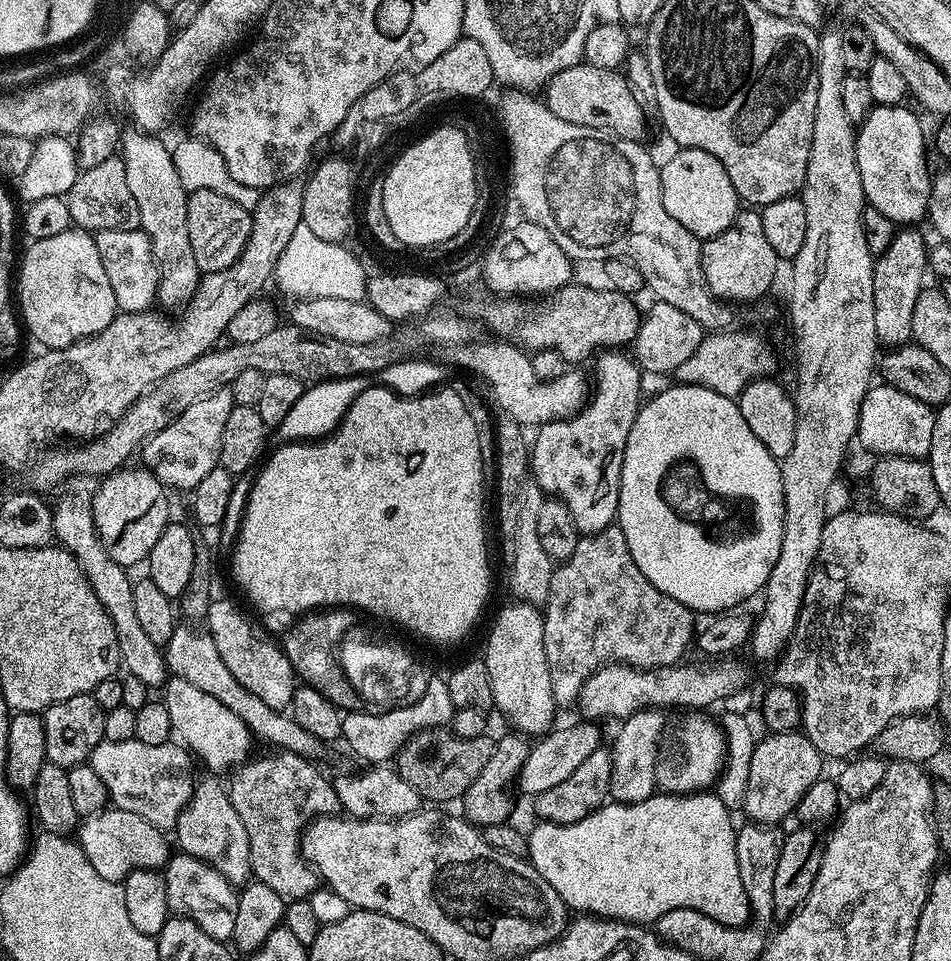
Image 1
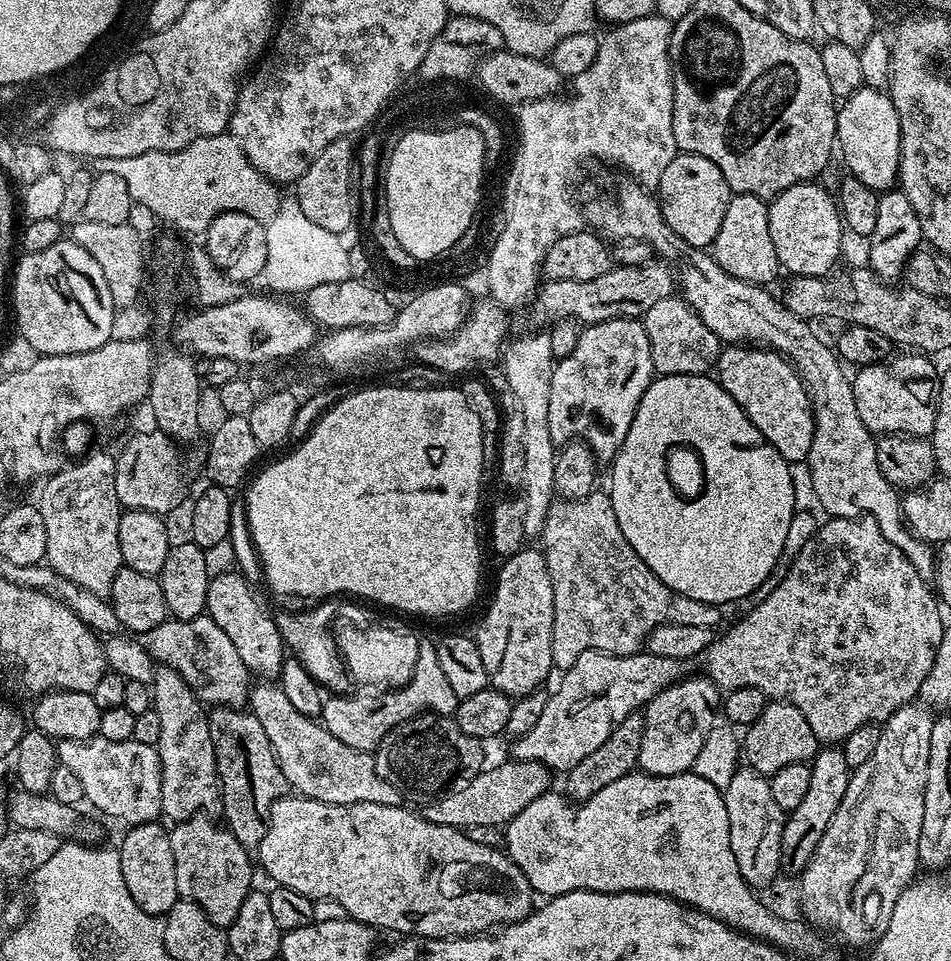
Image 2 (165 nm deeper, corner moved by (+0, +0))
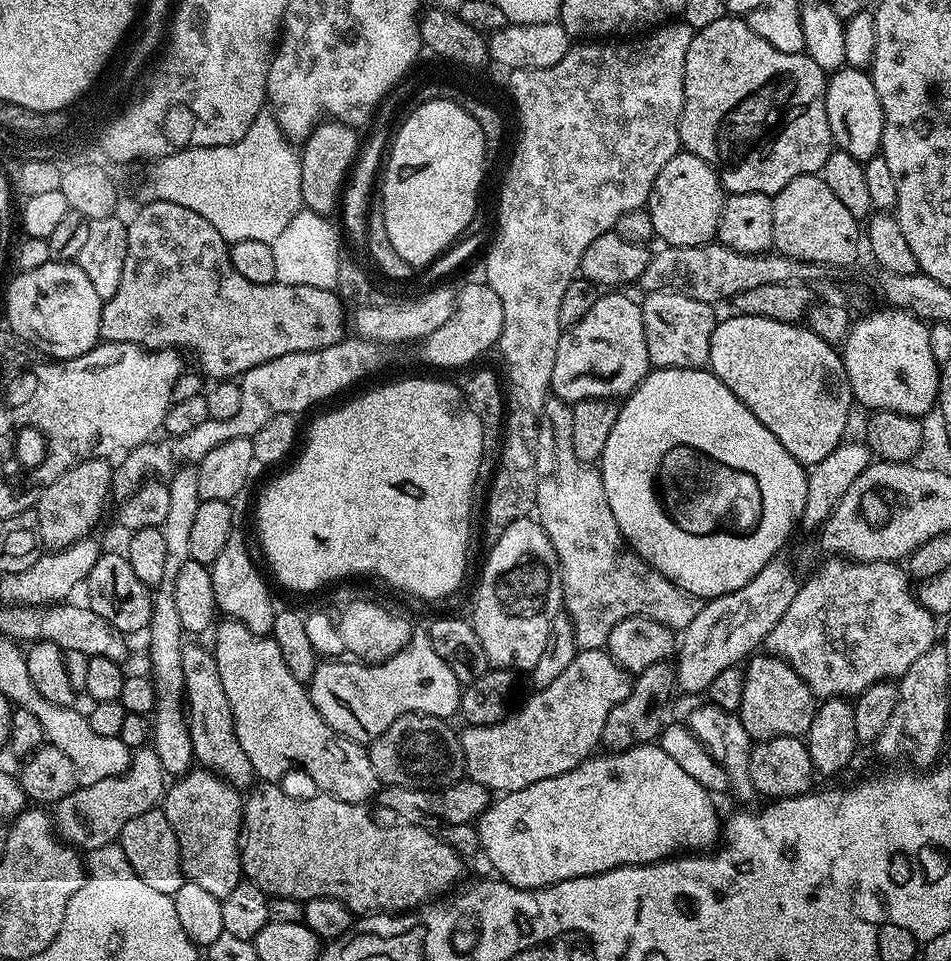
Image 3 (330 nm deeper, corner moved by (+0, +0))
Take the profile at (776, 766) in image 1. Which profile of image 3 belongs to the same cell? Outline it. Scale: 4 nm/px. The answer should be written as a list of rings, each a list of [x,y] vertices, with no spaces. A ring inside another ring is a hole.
[[[771,654],[760,655],[753,655],[744,668],[746,690],[742,692],[738,715],[742,726],[746,726],[746,734],[754,742],[805,735],[818,707],[816,697],[808,683],[785,660]]]

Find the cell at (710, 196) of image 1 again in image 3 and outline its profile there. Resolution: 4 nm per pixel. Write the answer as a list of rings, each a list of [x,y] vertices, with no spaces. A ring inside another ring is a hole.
[[[679,151],[654,178],[652,192],[648,195],[646,211],[653,220],[653,230],[657,237],[664,239],[665,245],[698,246],[711,244],[716,240],[720,212],[724,209],[726,193],[715,170],[693,152]]]

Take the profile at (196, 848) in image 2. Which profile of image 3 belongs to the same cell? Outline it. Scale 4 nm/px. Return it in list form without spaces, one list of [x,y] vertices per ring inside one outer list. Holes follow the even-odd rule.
[[[201,766],[193,767],[191,772],[179,777],[176,784],[167,789],[162,801],[162,810],[166,814],[166,822],[170,822],[170,830],[174,830],[174,838],[178,838],[180,851],[180,868],[184,872],[184,879],[202,886],[214,898],[220,901],[238,886],[242,878],[240,866],[240,846],[242,843],[242,825],[244,823],[244,805],[242,796],[233,784],[217,776],[215,772]]]

